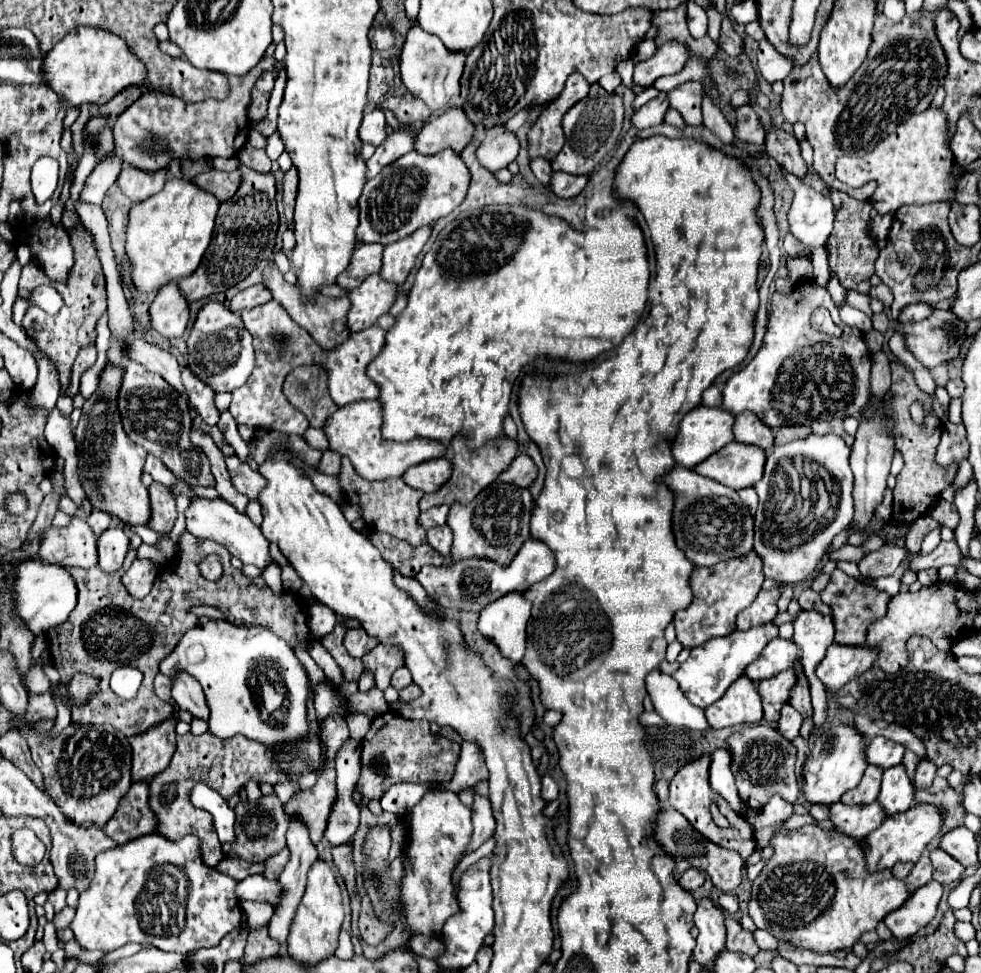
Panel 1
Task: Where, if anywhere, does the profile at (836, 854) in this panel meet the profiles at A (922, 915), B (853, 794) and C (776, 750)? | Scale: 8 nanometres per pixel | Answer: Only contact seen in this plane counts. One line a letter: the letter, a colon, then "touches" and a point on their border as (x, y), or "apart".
A: touches (899, 906)
B: apart
C: apart

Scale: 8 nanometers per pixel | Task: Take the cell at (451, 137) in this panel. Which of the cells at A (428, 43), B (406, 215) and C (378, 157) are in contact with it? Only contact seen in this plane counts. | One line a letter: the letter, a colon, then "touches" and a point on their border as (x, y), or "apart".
A: touches (445, 108)
B: touches (437, 153)
C: touches (414, 141)

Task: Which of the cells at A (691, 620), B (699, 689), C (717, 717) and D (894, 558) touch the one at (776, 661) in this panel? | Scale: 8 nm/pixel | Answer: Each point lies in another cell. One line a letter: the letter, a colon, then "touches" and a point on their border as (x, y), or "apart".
A: apart
B: touches (760, 655)
C: touches (750, 678)
D: apart

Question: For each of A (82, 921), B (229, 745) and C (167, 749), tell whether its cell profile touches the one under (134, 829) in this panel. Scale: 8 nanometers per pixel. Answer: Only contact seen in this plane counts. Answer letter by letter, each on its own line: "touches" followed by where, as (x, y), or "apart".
A: touches (136, 837)
B: touches (152, 807)
C: touches (140, 780)

